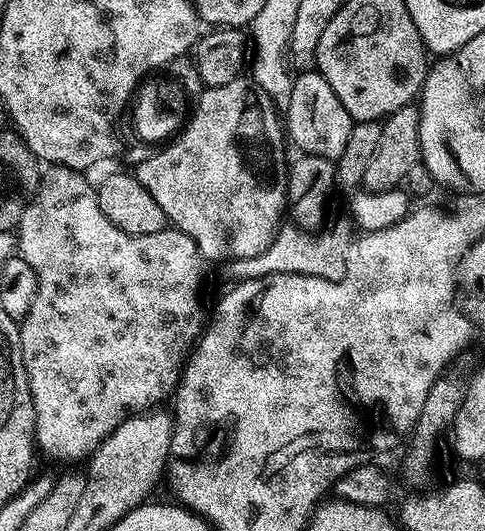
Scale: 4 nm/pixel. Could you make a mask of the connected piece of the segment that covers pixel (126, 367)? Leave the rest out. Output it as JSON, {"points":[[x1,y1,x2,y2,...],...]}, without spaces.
{"points":[[61,167,53,170,54,174,45,178,44,184,39,188,37,197,30,202,30,206,24,211,22,221,16,230,16,249,17,252,31,265,38,276,38,291,34,296,34,303,26,316,21,318,20,332,22,334,22,358,24,359,24,367,28,375,28,383,32,391,32,399,34,400,34,436,36,445,39,450,42,449,46,453,51,453,54,457,83,457,89,458,97,449,98,444,112,431,116,431,116,427,120,427,120,423,124,423,128,418,134,416,135,413,141,413,149,410,151,407,157,406,164,397,170,393,173,394,178,388,178,382,182,376,182,370,185,366,187,357,190,356,197,340,204,332,204,317,202,321,202,265,204,266,204,258,200,247,188,235,184,235,184,231,168,227,164,231,156,231,156,235,128,235,124,231,120,231,120,227,116,227,116,223,112,223,112,219,108,219,108,215,104,215,104,211,100,211,100,203,98,202,98,190,93,184,86,182,87,174,77,169,63,169]]}

